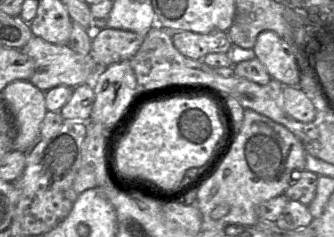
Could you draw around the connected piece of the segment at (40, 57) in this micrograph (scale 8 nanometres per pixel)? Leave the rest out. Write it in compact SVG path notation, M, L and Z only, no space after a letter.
M34 35L21 50L34 62L34 72L29 81L43 92L61 85L75 88L92 82L99 69L91 52L88 55L81 55L73 51L67 44L52 44Z

